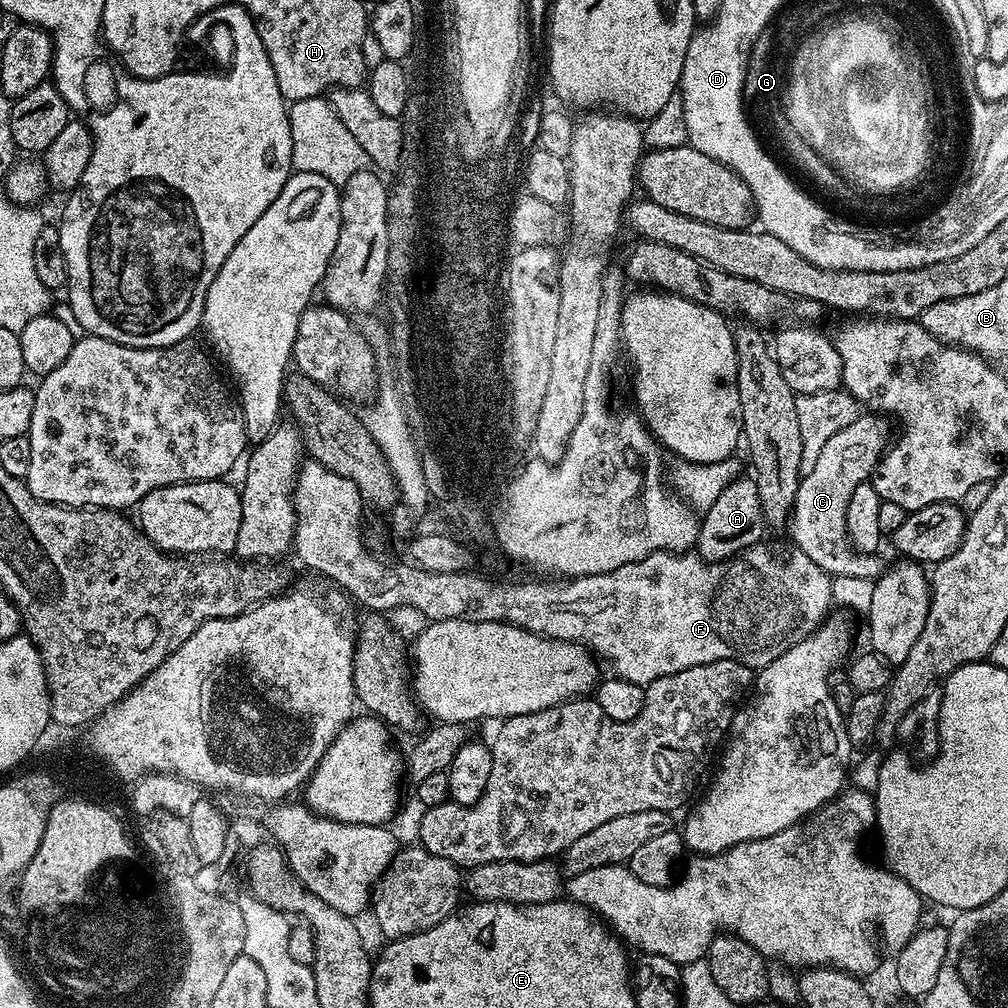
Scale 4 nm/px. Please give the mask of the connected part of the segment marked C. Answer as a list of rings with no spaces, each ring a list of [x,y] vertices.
[[[861,414],[854,422],[850,422],[850,426],[838,430],[838,434],[834,434],[834,438],[830,438],[830,442],[826,442],[826,446],[822,446],[822,451],[818,454],[818,462],[814,462],[814,470],[801,475],[800,485],[794,498],[790,527],[792,526],[792,540],[796,543],[795,547],[802,554],[806,554],[806,558],[810,558],[810,562],[822,566],[822,570],[831,577],[866,578],[874,582],[886,567],[885,561],[879,560],[879,555],[871,552],[857,552],[855,548],[851,547],[846,530],[846,506],[850,506],[850,494],[854,494],[855,488],[865,483],[876,471],[876,464],[888,451],[890,441],[894,436],[894,428],[892,432],[887,418],[884,417],[887,415],[876,415],[880,416]]]

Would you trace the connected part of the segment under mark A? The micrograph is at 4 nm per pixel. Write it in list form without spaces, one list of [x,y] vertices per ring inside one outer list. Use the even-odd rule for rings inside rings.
[[[737,478],[714,498],[714,506],[703,509],[700,533],[696,539],[695,551],[703,560],[729,560],[744,548],[753,548],[765,539],[766,523],[762,506],[759,504],[755,482],[752,478]]]

